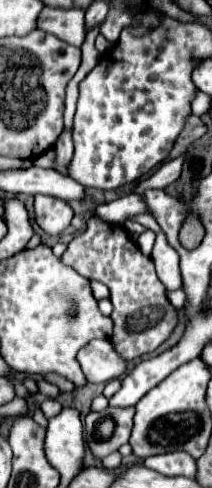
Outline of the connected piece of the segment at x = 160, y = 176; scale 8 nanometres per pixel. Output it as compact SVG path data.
M183 157L165 161L153 175L149 175L147 179L143 179L143 181L135 187L135 193L143 195L147 189L165 189L167 185L171 185L173 181L179 179L181 167L183 167Z

